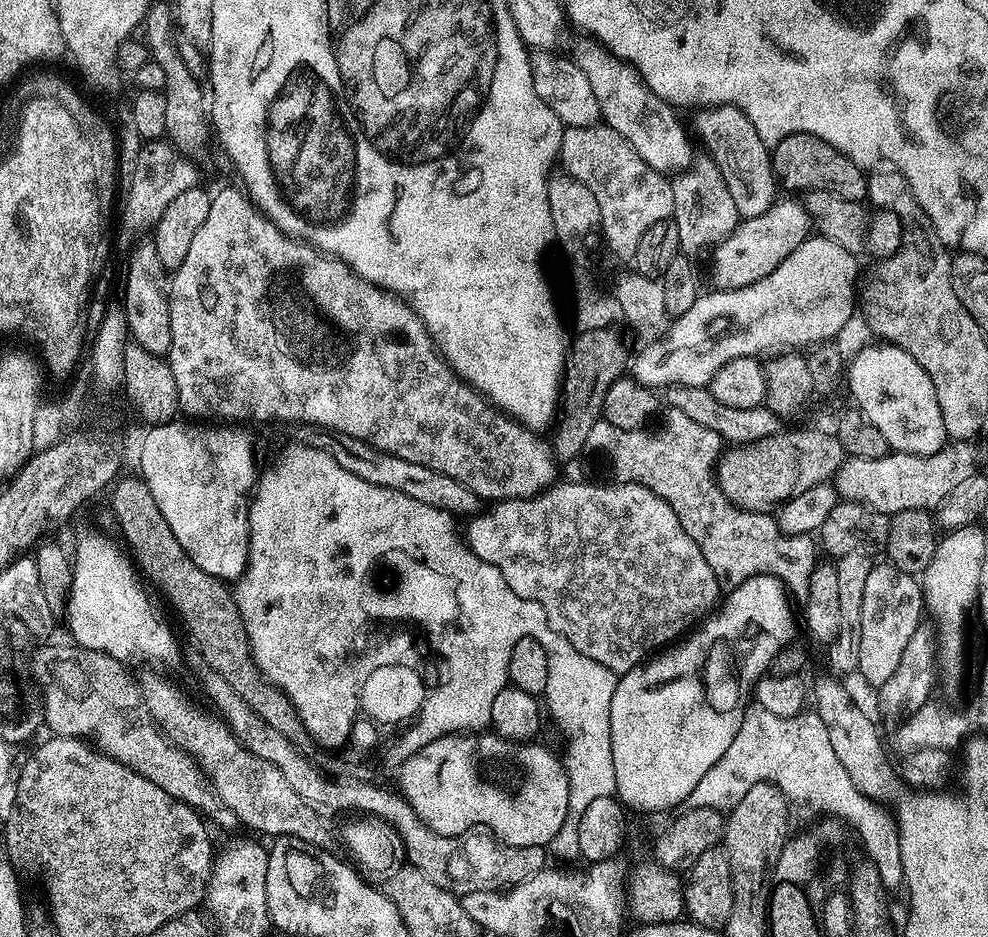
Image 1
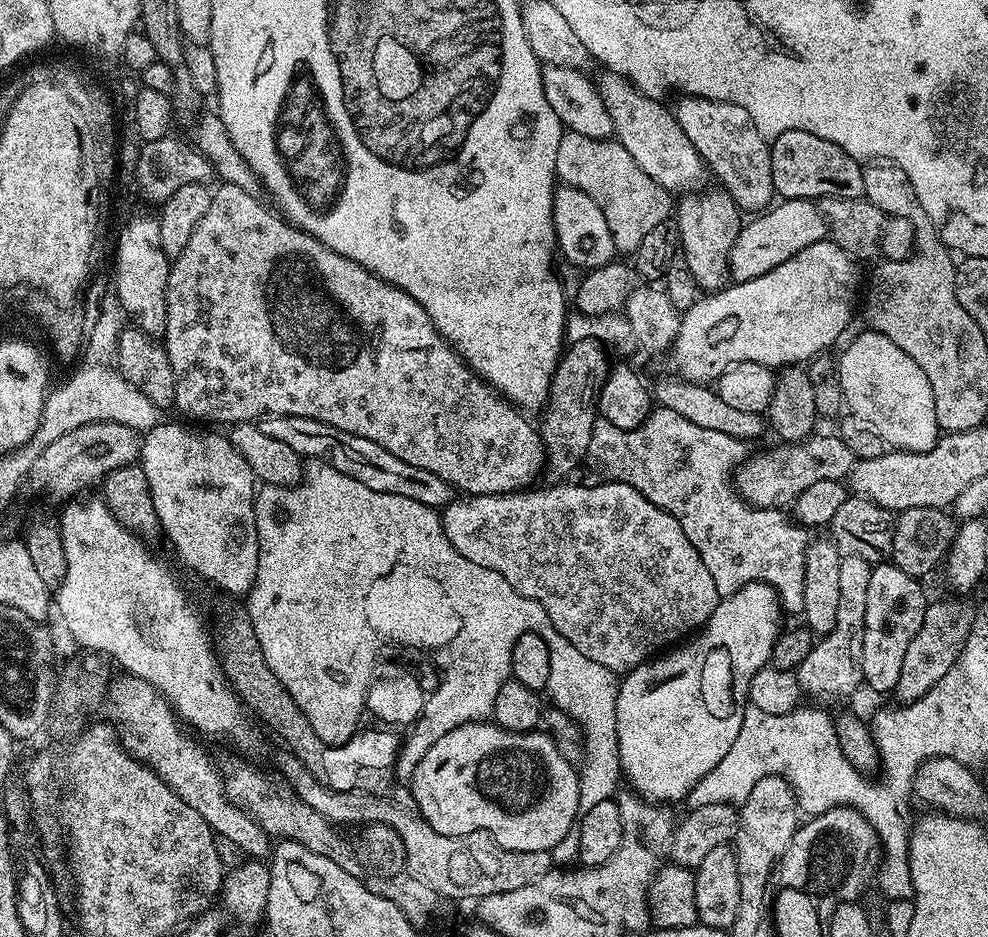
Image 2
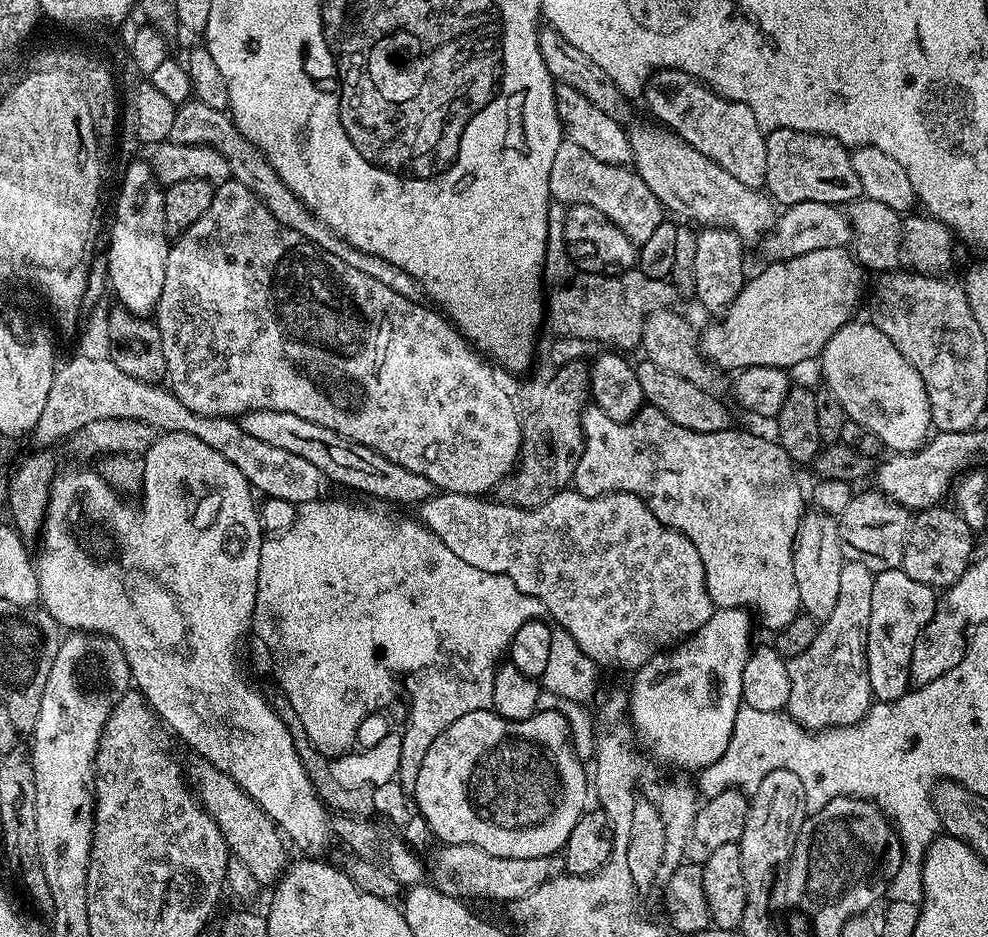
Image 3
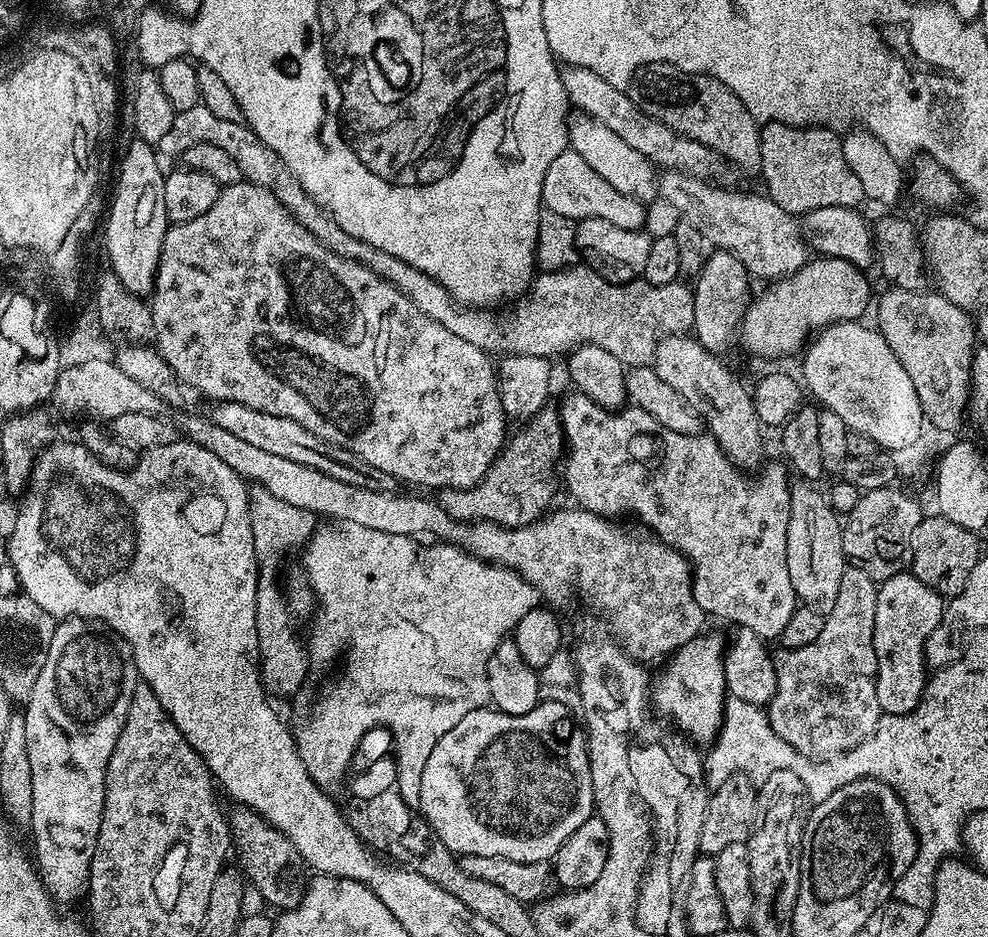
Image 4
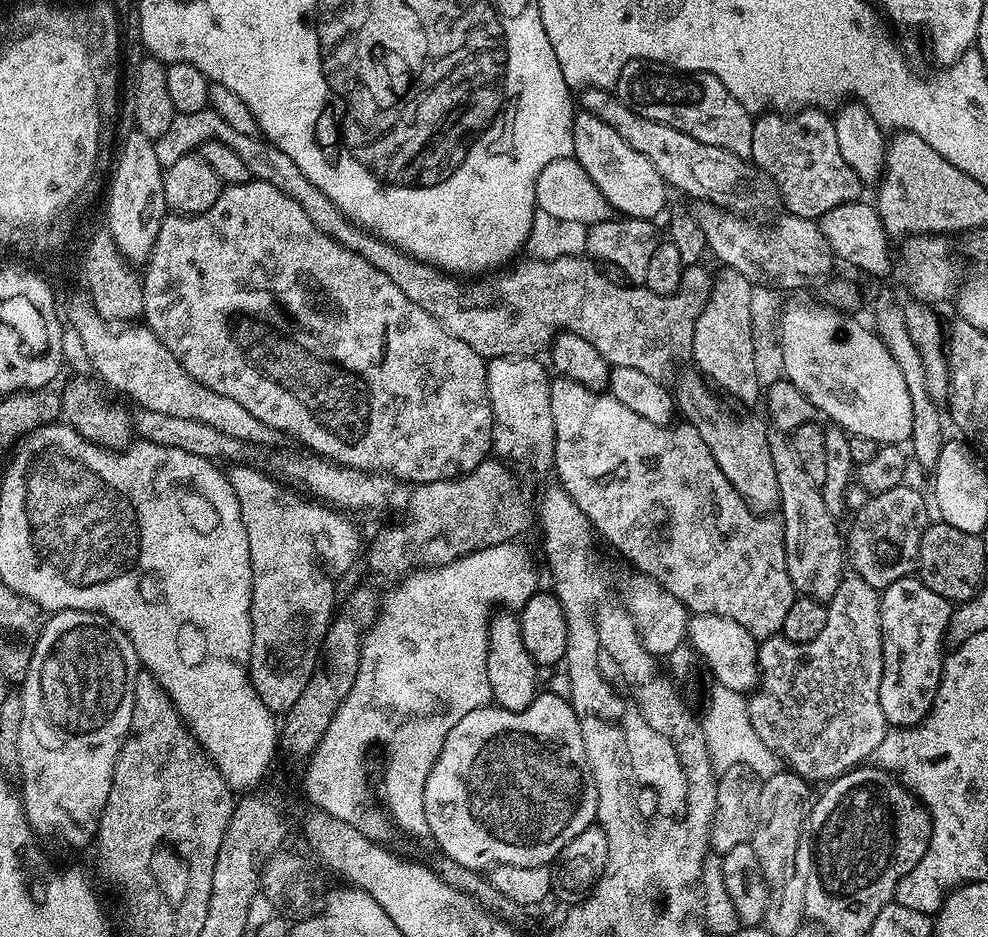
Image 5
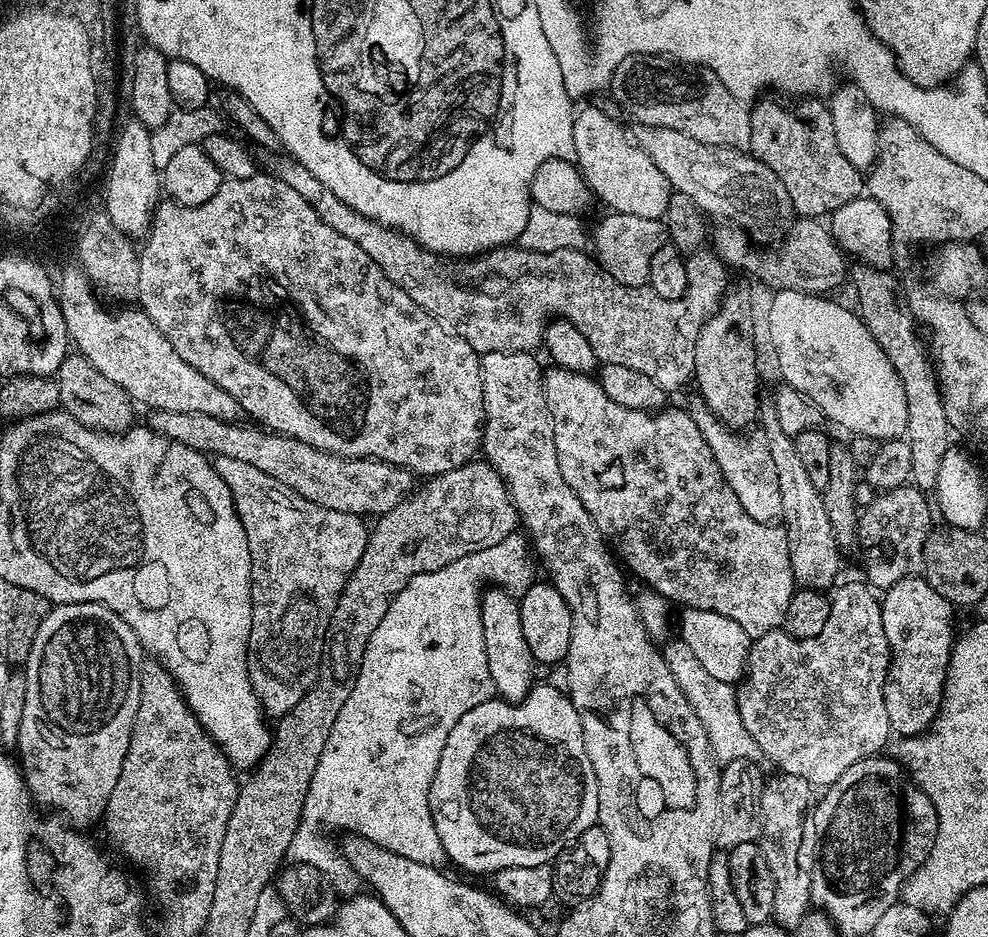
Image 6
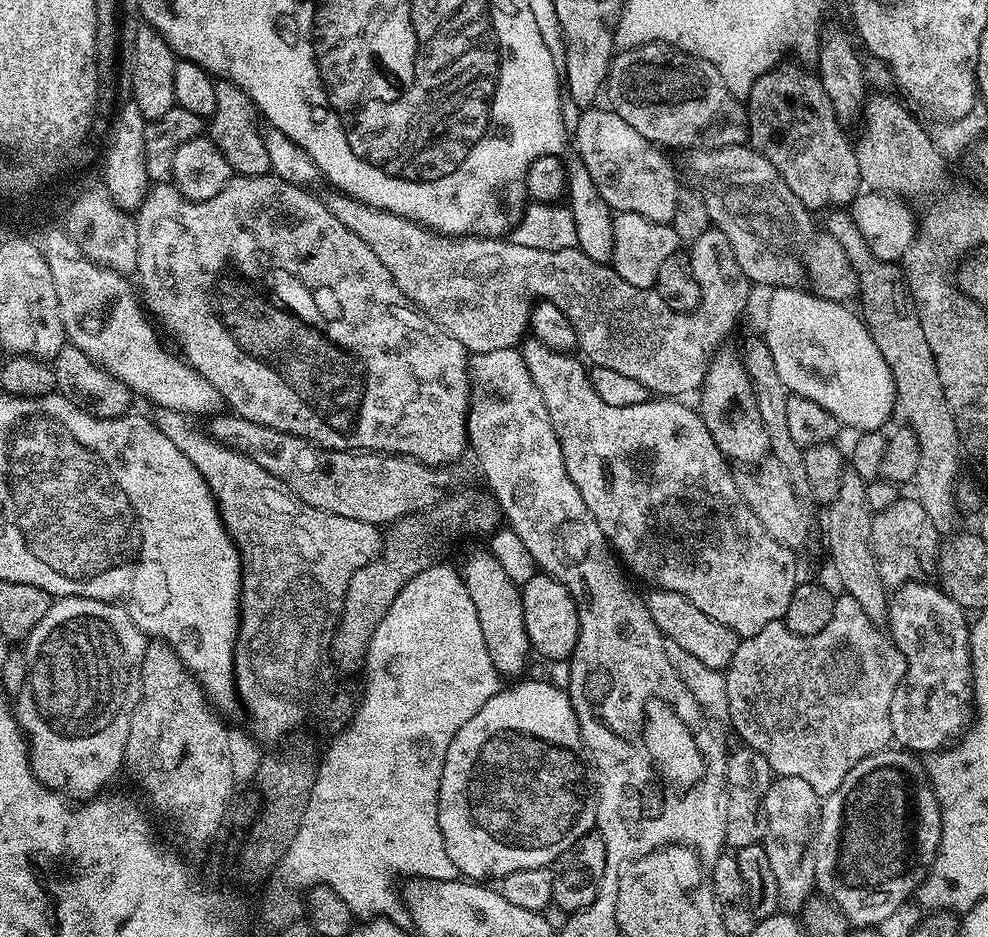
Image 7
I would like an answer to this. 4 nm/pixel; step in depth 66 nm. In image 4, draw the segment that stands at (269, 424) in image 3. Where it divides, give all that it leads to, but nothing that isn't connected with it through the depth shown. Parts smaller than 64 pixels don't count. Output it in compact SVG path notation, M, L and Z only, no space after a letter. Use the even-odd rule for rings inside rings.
M225 400L211 405L212 421L229 434L242 438L250 446L267 450L270 454L278 454L281 458L290 458L290 462L302 462L302 466L310 466L327 476L338 478L347 484L359 488L369 488L375 492L393 491L394 481L390 474L362 462L354 454L336 444L318 438L318 434L310 434L306 426L298 426L290 418L278 418L278 414L266 414L262 410L254 410L242 402L226 402Z

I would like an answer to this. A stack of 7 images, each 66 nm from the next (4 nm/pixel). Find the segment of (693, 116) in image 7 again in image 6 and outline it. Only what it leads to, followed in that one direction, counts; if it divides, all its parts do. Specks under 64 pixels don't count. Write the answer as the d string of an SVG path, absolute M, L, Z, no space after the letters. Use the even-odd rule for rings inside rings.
M634 54L618 62L612 75L610 96L621 113L625 117L633 116L636 124L682 130L682 134L690 134L698 142L723 148L750 149L749 105L734 98L722 86L722 78L709 68L674 66L671 59L662 56Z

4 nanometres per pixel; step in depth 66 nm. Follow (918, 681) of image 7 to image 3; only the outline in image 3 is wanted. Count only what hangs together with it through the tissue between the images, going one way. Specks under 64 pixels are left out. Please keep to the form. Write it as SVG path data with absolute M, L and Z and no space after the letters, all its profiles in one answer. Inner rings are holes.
M901 567L875 573L875 577L866 642L870 690L877 701L894 702L910 691L911 655L923 628L935 614L938 596L930 586L914 582L914 578L910 578L910 574L906 574Z

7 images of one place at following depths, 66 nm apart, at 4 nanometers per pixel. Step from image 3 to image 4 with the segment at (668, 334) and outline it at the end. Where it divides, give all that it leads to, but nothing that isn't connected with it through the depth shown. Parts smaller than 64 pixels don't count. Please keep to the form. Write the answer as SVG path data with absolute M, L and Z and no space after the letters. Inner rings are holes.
M673 334L660 341L654 367L658 378L674 386L674 390L682 394L688 406L703 420L707 435L718 442L724 455L737 468L752 470L765 459L764 436L760 433L762 425L754 410L751 391L747 387L744 389L743 382L720 360L723 359L715 353L706 351L696 341L695 335Z

